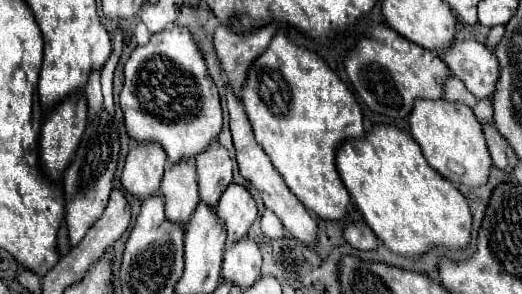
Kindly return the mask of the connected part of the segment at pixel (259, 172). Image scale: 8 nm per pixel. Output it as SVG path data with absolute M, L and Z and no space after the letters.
M228 89L226 97L228 97L228 109L230 109L230 131L232 131L232 139L234 139L234 147L236 147L236 161L238 161L242 179L246 179L248 185L260 193L264 205L278 215L278 219L282 221L282 225L286 227L286 231L290 233L290 237L294 237L302 245L316 243L316 239L318 239L318 221L316 221L316 217L294 197L294 193L288 189L288 185L284 183L284 179L280 177L280 173L270 163L268 155L256 143L252 125L250 125L246 113L244 113L242 103L236 99L236 95L232 93L232 89Z

